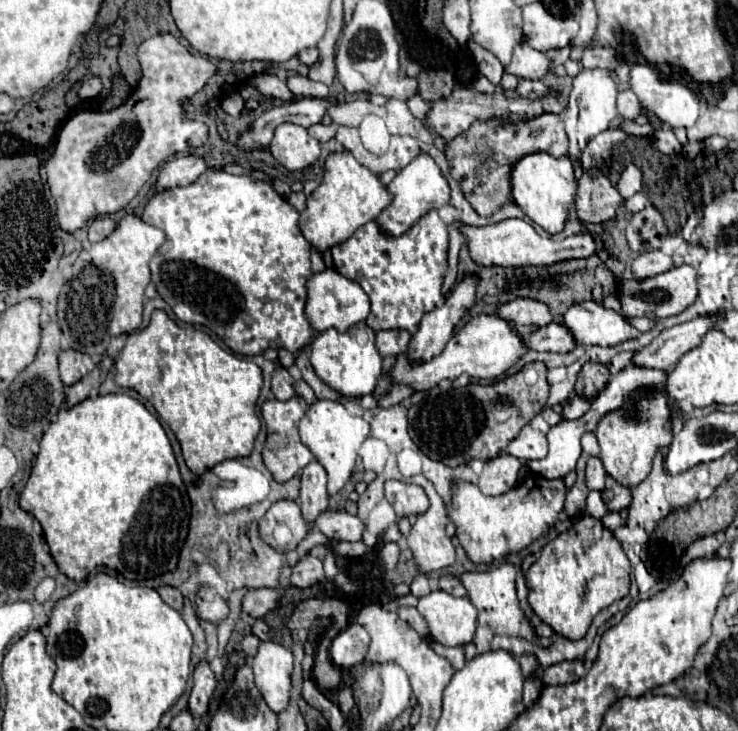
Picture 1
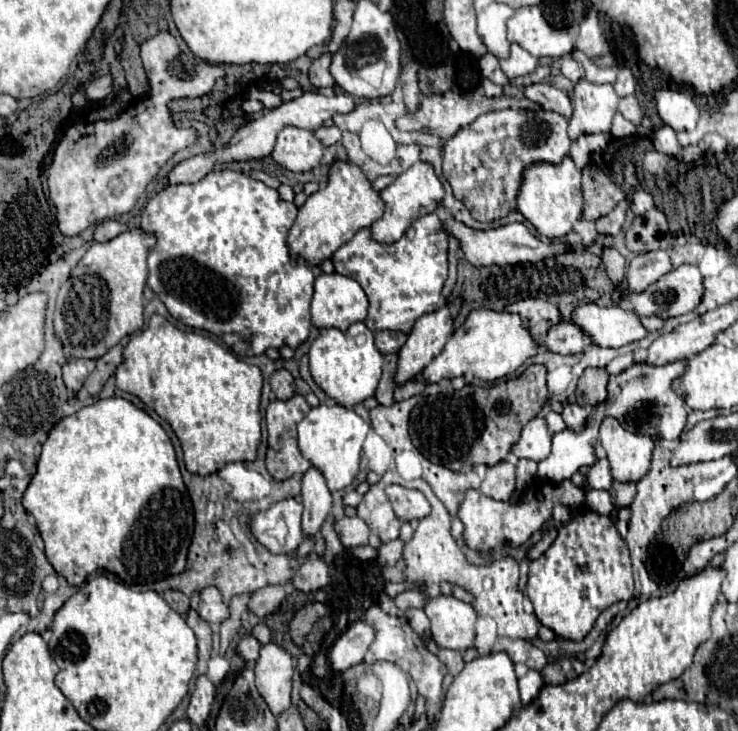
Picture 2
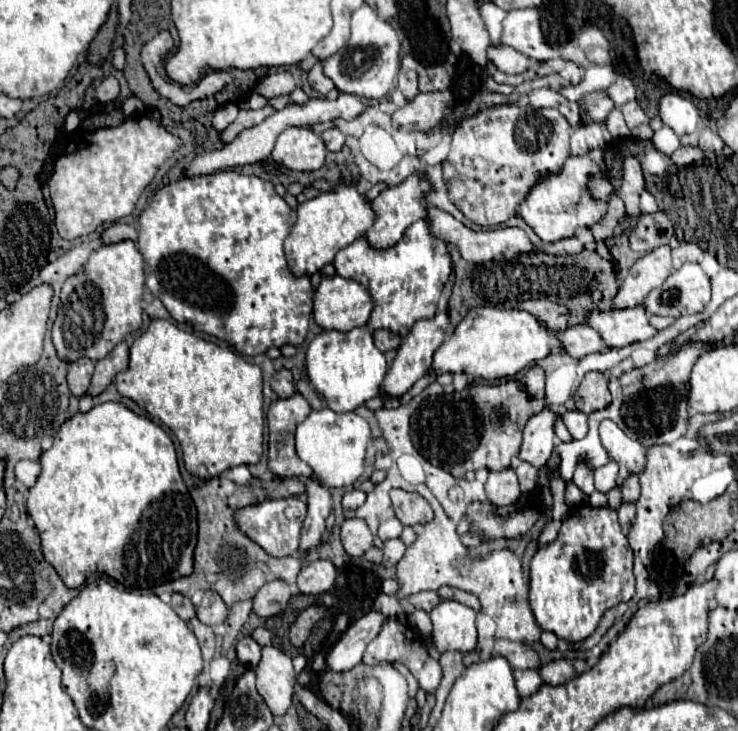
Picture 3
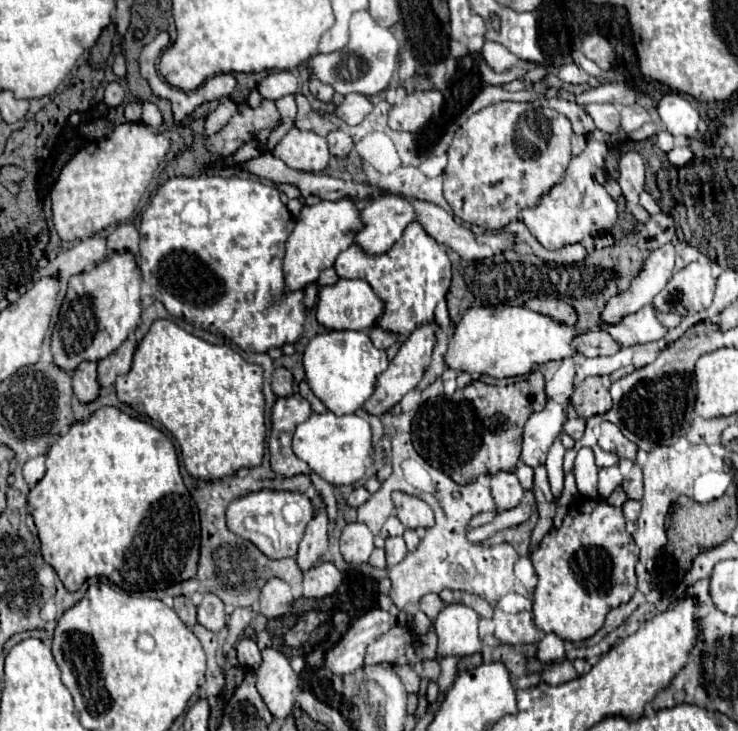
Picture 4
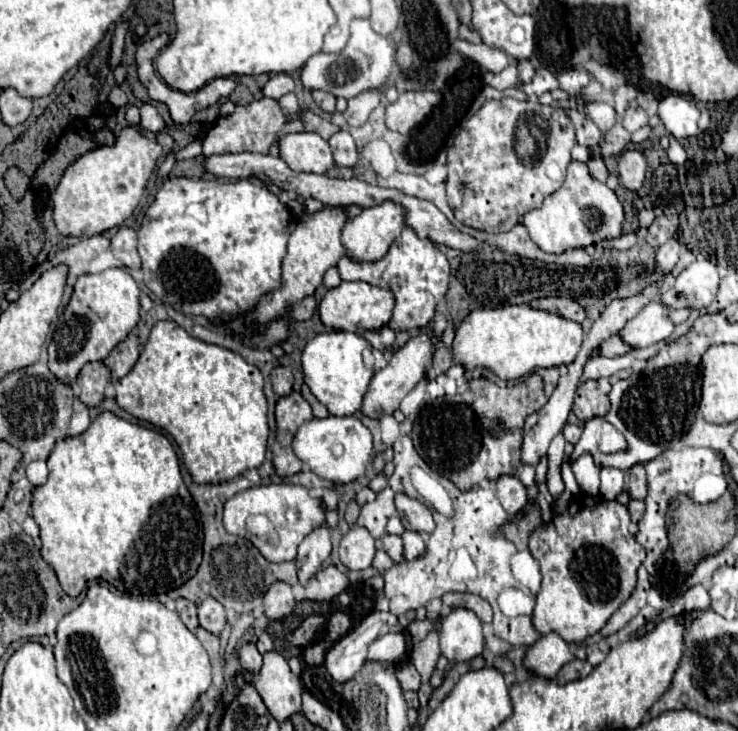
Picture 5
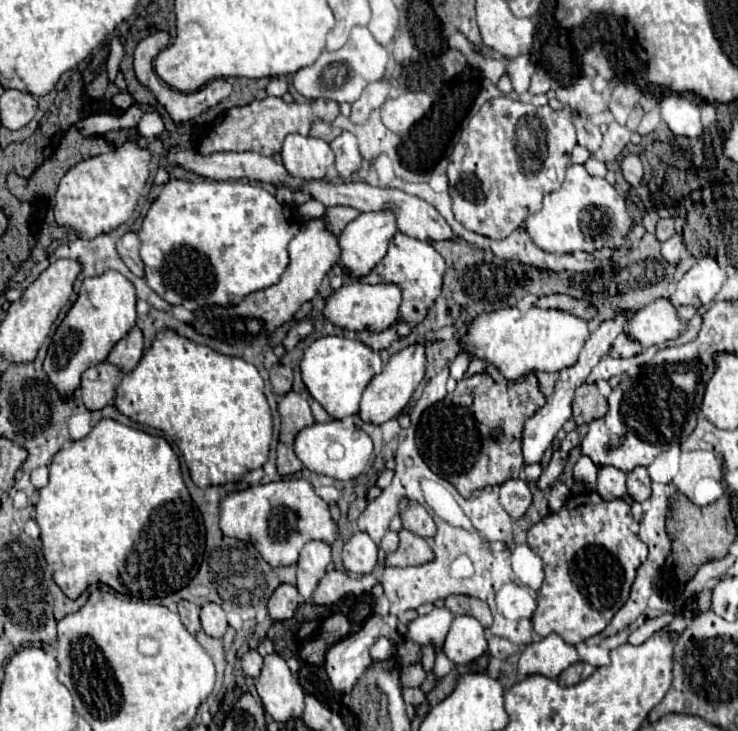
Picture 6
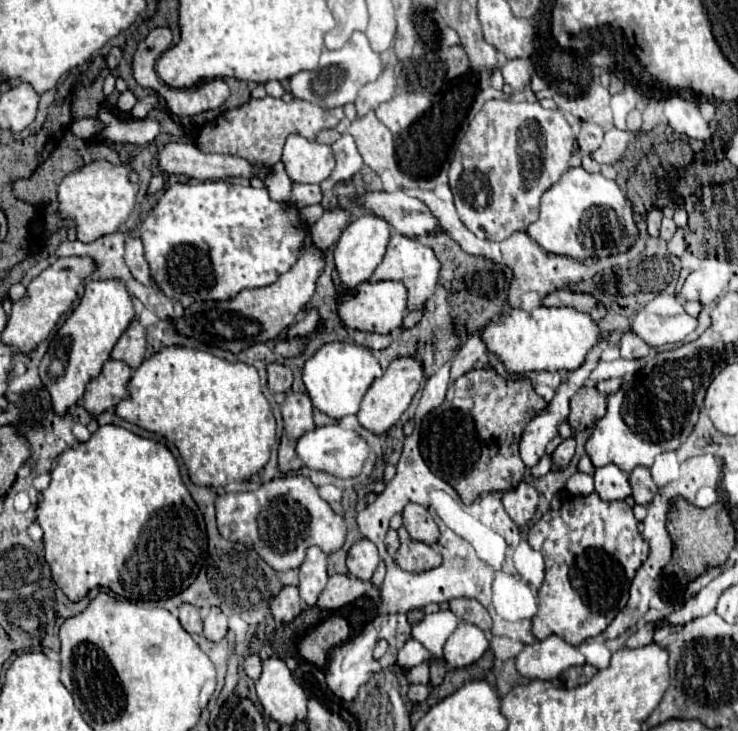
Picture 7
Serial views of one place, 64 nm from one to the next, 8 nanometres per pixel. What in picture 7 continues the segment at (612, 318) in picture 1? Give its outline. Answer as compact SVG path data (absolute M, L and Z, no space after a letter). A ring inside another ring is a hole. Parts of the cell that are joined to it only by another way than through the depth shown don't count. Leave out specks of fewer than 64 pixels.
M658 294L644 310L636 316L632 332L638 334L650 346L678 344L684 342L690 332L698 326L698 318L690 316L678 296Z

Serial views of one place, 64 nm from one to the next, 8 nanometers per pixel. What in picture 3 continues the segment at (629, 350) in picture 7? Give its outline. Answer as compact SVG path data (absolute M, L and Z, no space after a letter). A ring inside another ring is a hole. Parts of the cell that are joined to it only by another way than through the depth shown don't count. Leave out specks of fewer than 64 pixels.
M586 324L584 326L570 326L568 330L562 330L558 334L560 334L560 340L564 342L564 350L572 358L584 358L588 354L610 350L610 346L604 344L602 336Z

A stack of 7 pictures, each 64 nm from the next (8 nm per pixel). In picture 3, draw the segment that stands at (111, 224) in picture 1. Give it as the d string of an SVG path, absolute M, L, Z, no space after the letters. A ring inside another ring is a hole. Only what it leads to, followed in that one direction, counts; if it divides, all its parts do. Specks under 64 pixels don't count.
M116 222L110 228L106 228L104 234L102 234L102 242L104 244L116 244L116 242L122 242L122 240L136 242L138 240L136 228L130 226L130 224L124 224L124 222Z

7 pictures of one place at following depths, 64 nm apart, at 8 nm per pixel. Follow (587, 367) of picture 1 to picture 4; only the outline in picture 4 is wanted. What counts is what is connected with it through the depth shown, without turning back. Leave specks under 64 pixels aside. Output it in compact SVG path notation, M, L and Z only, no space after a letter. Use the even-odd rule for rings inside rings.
M600 376L586 378L572 396L572 406L580 418L590 418L596 414L606 414L612 408L612 398L606 388L602 388Z

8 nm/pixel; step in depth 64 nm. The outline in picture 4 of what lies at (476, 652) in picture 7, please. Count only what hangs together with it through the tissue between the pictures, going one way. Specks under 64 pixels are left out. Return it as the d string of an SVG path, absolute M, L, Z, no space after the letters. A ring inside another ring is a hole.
M464 604L444 606L434 628L438 634L438 656L472 656L482 650L478 636L478 614Z

